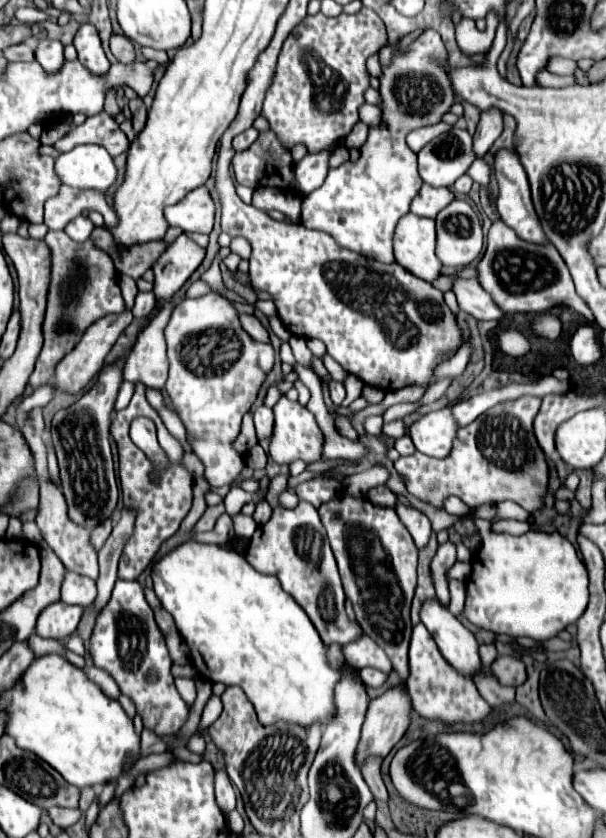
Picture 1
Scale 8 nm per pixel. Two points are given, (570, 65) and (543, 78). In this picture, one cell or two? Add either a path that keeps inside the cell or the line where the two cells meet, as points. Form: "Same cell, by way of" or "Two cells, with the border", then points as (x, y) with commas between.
Two cells, with the border (545, 69), (548, 70), (548, 72), (551, 72), (552, 74), (558, 76), (574, 76)

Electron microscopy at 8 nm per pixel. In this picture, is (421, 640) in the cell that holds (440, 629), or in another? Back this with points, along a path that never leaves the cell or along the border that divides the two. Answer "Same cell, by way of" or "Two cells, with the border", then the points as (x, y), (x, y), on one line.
Two cells, with the border (421, 623), (426, 626), (432, 638), (437, 642), (442, 656), (458, 672), (473, 679)

